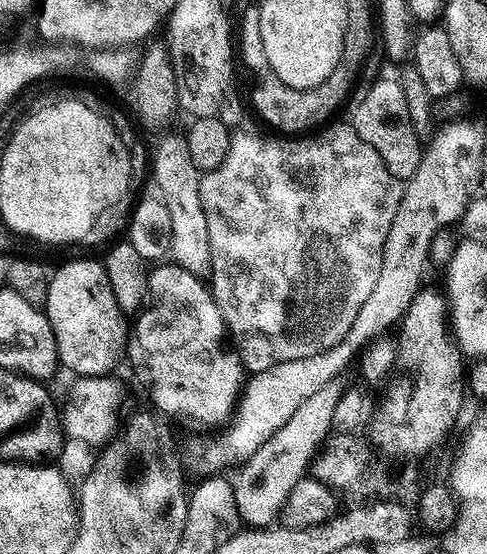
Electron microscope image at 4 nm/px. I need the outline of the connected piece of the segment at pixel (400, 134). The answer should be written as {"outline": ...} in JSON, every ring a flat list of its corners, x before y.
{"outline":[[395,78,380,79,360,100,350,116,352,128,382,157,382,162,394,177,407,181,418,169,422,150,422,139,416,136,418,127,410,121,410,109,406,109,406,96,402,94,402,85]]}

